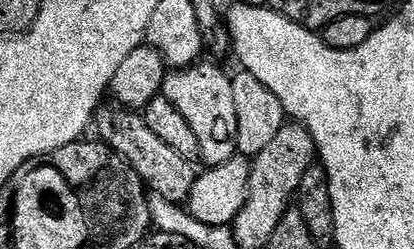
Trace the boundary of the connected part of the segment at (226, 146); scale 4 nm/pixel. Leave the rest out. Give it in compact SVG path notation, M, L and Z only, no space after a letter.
M203 60L194 66L187 66L184 70L171 70L167 79L163 81L161 91L162 97L167 98L169 104L173 104L173 108L177 108L177 112L181 112L181 116L185 116L189 128L193 128L193 132L197 136L197 144L201 144L199 156L202 165L207 168L225 164L230 158L236 157L239 148L237 144L237 108L233 105L233 88L231 87L232 75L226 74L219 66L222 65L211 60Z

